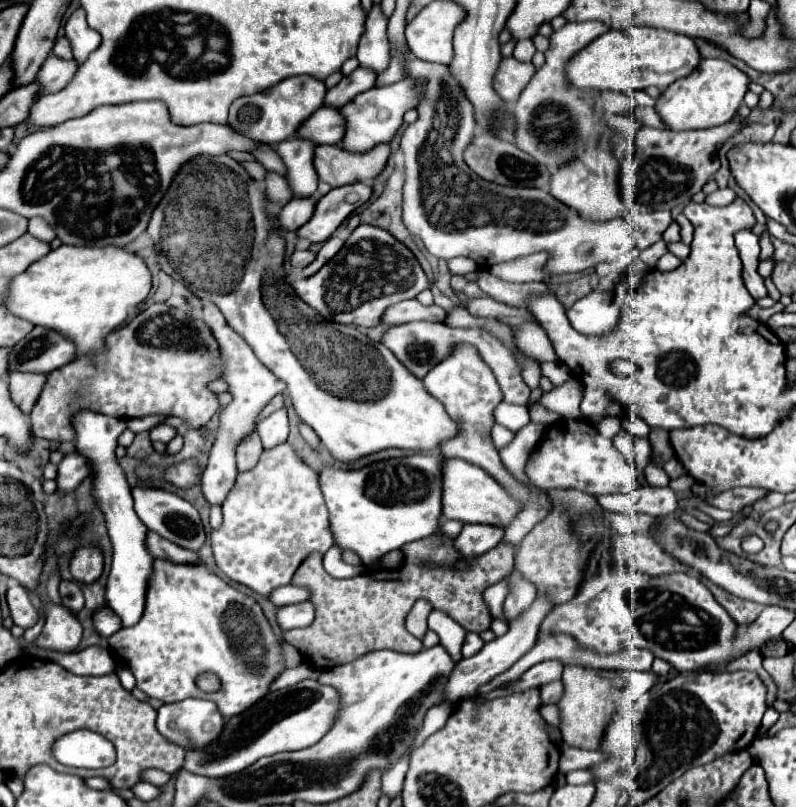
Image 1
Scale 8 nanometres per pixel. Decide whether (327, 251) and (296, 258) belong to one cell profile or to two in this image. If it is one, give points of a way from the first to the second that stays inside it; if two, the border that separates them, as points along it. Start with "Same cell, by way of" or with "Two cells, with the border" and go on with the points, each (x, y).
Two cells, with the border (300, 272), (305, 267), (307, 267), (307, 265), (310, 265), (311, 263), (313, 263), (313, 261), (315, 261), (316, 254)

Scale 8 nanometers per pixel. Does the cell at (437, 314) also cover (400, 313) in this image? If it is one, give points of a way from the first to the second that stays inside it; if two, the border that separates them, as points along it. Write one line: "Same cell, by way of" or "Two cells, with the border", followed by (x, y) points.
Same cell, by way of (419, 312)

